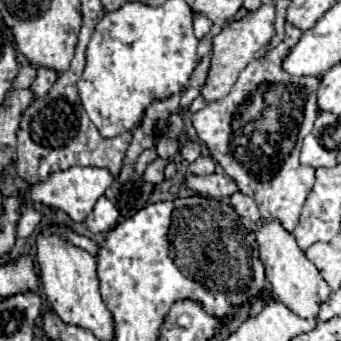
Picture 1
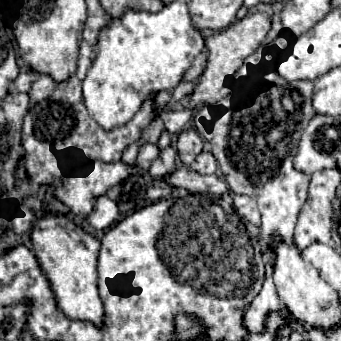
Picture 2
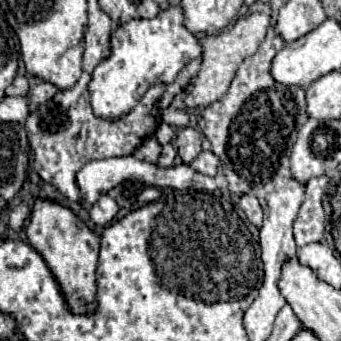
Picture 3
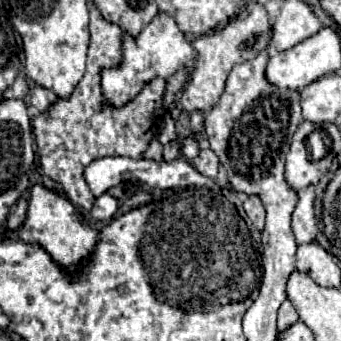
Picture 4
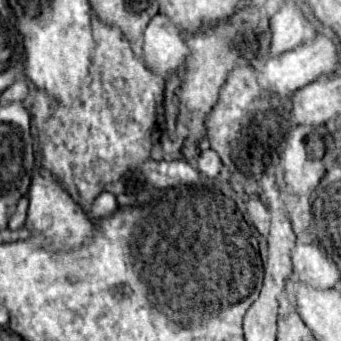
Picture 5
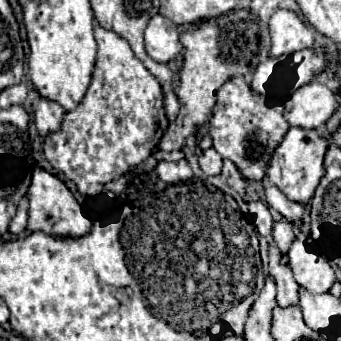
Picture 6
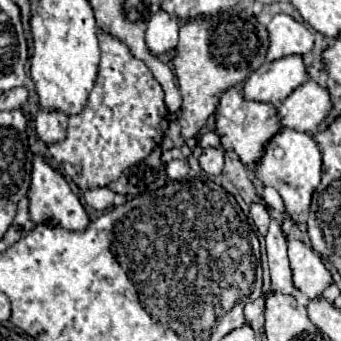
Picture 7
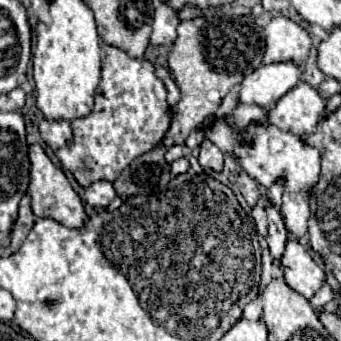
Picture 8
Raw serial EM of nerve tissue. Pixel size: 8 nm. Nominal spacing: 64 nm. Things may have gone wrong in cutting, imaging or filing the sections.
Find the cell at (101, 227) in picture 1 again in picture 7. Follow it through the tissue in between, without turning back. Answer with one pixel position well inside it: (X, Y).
(101, 199)

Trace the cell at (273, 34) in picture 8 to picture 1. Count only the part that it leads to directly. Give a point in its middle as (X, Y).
(311, 4)

